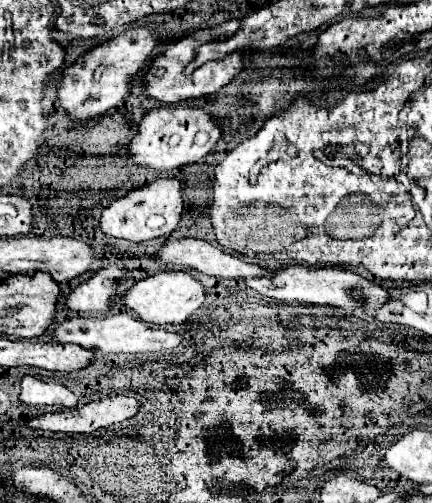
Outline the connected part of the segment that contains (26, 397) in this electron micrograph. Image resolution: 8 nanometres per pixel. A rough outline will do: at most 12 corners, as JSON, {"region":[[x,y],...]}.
{"region":[[23,376],[25,404],[77,406],[77,396],[61,386]]}

